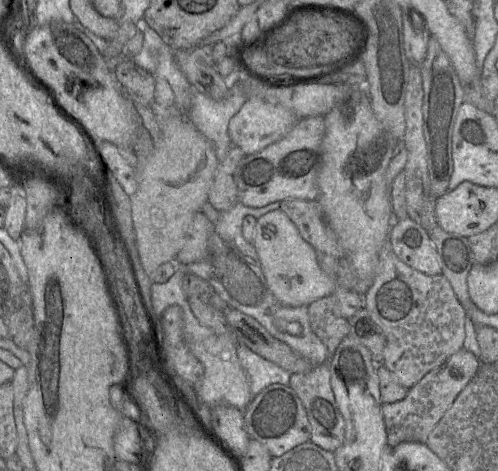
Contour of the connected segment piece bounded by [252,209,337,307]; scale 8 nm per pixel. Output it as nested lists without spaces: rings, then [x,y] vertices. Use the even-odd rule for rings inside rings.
[[[281,209],[270,211],[257,219],[252,245],[260,258],[270,291],[282,304],[308,306],[334,294],[337,287],[335,280],[322,271],[317,252],[302,238],[296,225]]]

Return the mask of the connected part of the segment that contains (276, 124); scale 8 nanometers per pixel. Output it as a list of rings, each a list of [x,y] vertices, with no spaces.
[[[248,98],[231,118],[228,134],[232,145],[251,155],[282,139],[298,120],[285,107]]]

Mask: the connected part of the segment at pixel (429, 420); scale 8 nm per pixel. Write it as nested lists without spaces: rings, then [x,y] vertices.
[[[462,348],[409,389],[404,399],[383,404],[382,413],[388,445],[396,446],[405,442],[426,444],[434,428],[477,373],[479,367],[479,359],[472,352]]]

